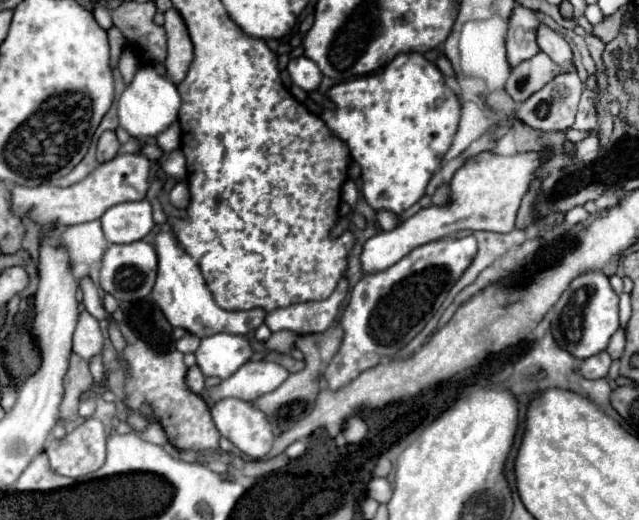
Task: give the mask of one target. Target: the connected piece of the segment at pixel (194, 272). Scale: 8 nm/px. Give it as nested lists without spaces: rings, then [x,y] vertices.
[[[165,227],[157,233],[155,249],[157,249],[157,257],[159,257],[159,271],[157,271],[157,283],[151,291],[151,297],[161,307],[161,311],[165,313],[167,321],[173,327],[183,327],[185,331],[189,331],[197,337],[209,337],[215,333],[249,333],[263,323],[265,311],[259,307],[249,309],[249,311],[225,311],[215,303],[211,291],[207,289],[207,283],[201,275],[201,269],[189,257],[189,253],[179,245],[179,241],[175,239],[175,235],[169,227]]]

